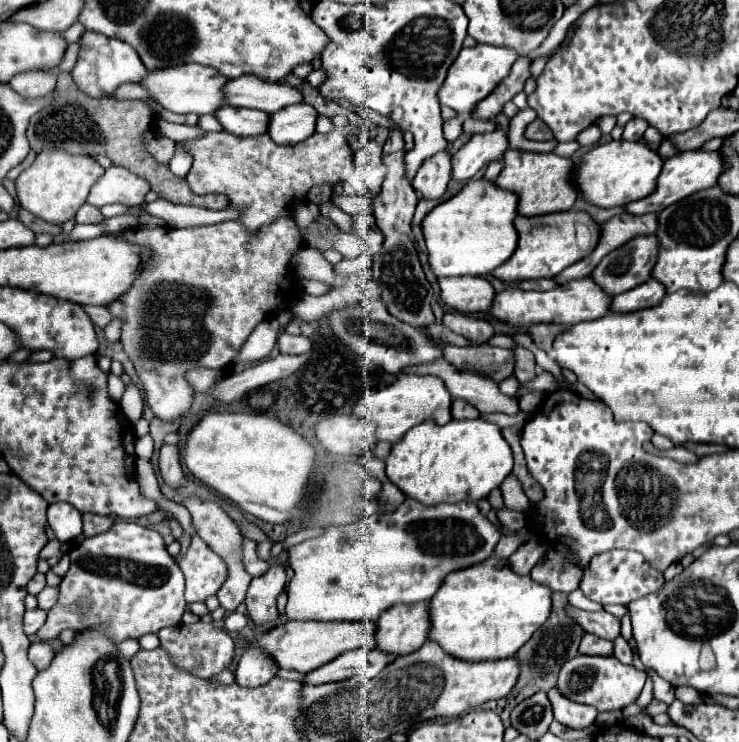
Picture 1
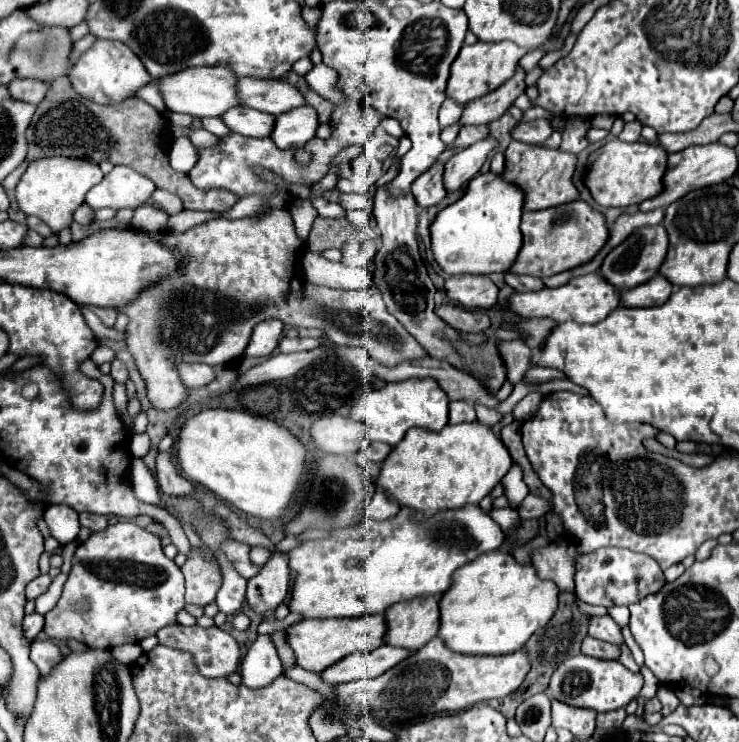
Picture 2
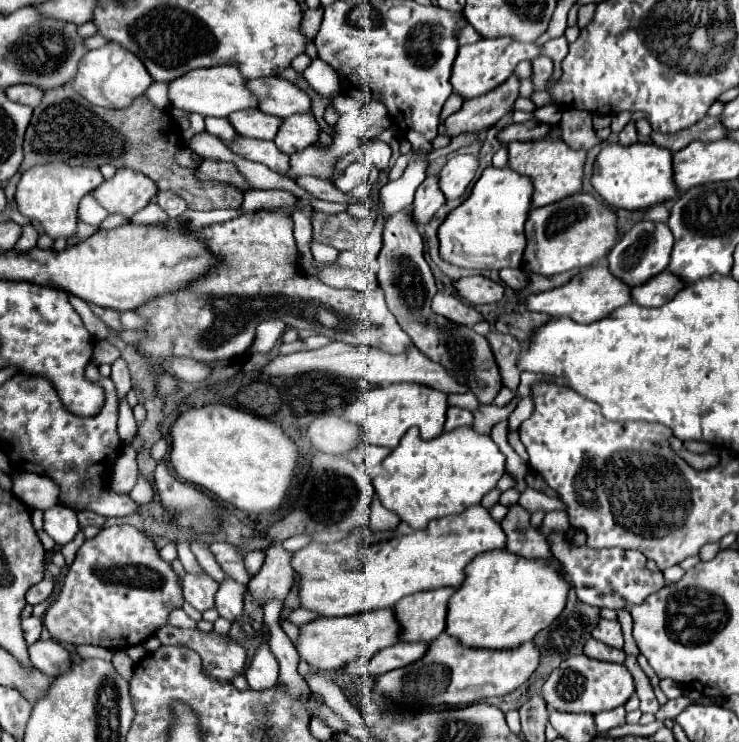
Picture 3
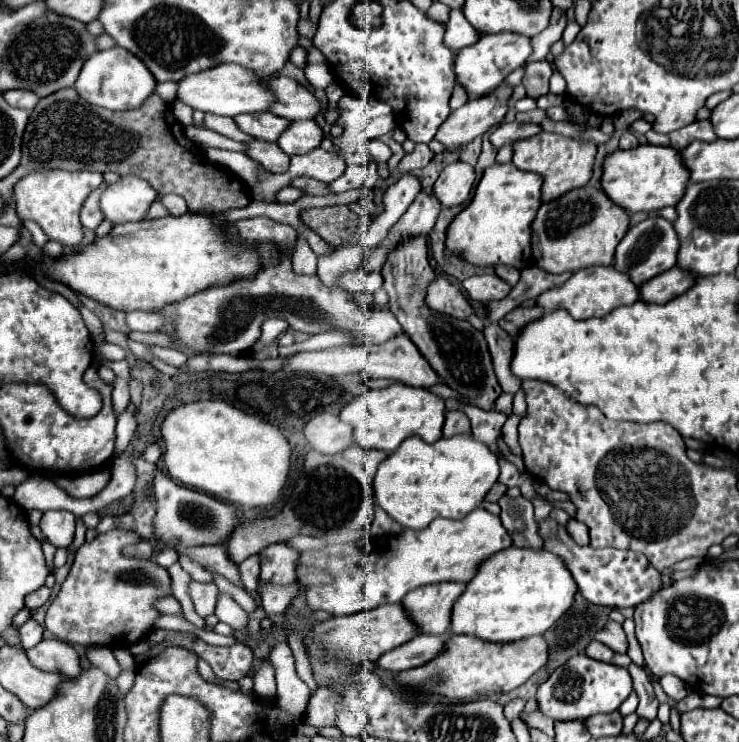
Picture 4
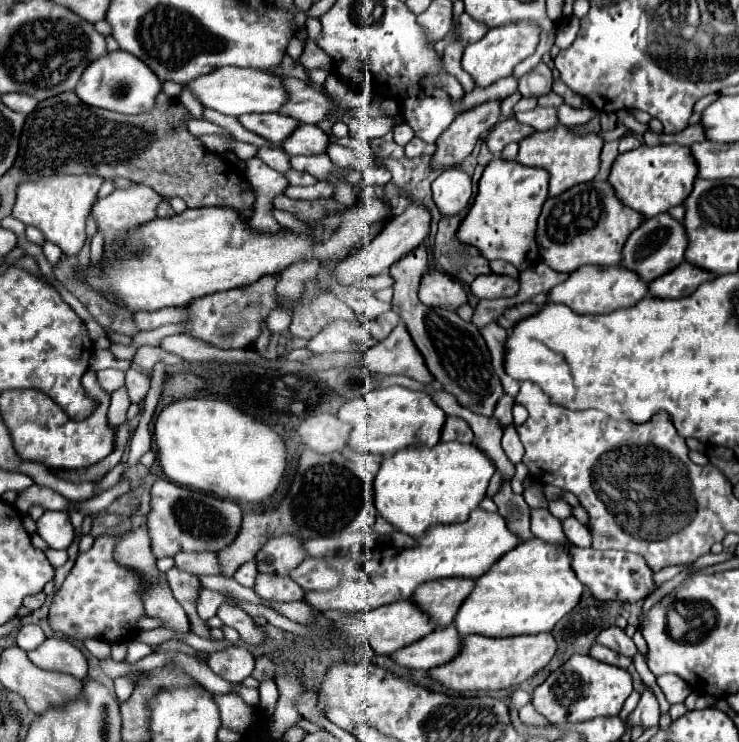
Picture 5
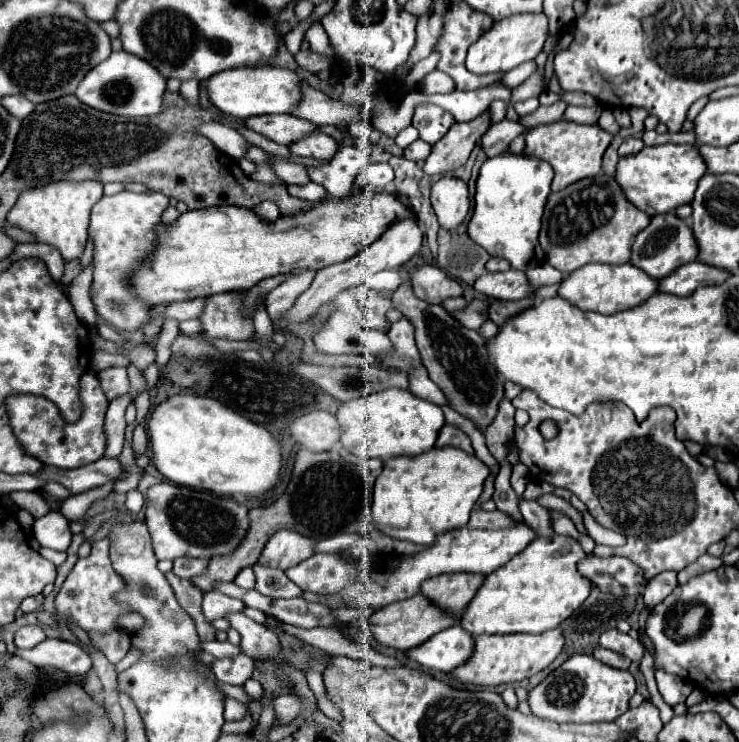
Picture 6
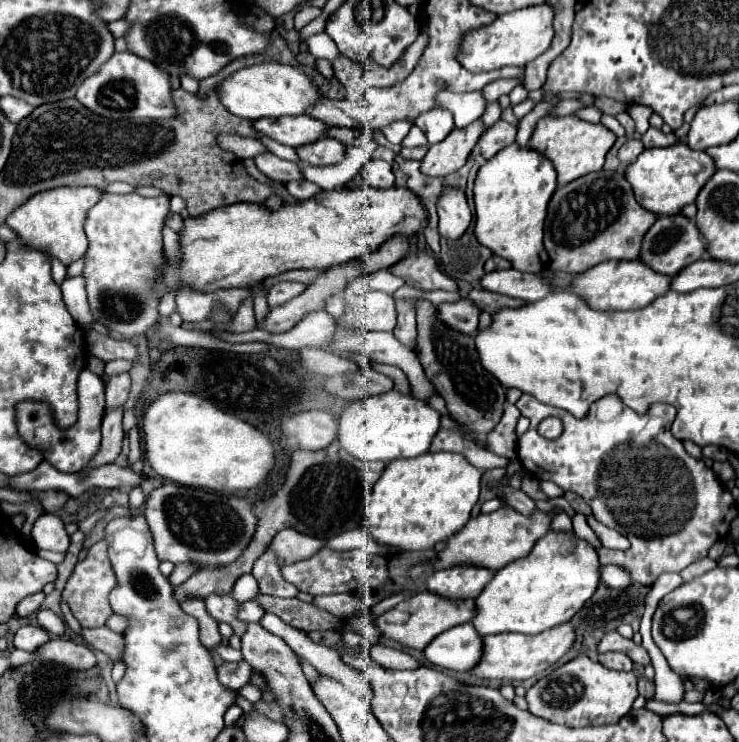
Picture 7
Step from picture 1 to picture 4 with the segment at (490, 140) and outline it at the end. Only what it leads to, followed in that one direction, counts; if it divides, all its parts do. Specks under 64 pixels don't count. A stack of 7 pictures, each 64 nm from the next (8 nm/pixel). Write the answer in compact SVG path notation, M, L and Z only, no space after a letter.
M454 162L440 172L434 184L434 194L444 208L452 208L468 200L472 184L474 184L474 168L464 162Z

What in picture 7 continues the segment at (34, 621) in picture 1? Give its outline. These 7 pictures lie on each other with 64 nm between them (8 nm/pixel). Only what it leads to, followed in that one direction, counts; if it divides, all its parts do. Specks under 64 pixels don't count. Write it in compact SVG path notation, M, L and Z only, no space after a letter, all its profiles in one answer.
M28 624L28 626L22 626L14 634L14 648L26 650L26 652L34 652L40 646L44 646L48 640L50 640L50 636L48 636L48 632L44 628Z

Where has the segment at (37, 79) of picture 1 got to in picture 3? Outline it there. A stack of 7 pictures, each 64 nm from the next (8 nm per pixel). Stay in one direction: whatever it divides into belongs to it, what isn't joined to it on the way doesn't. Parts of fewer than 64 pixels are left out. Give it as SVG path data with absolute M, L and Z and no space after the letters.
M18 84L18 86L10 86L6 88L6 96L12 100L12 102L20 102L24 106L32 106L36 108L44 96L44 92L36 86L30 86L30 84Z

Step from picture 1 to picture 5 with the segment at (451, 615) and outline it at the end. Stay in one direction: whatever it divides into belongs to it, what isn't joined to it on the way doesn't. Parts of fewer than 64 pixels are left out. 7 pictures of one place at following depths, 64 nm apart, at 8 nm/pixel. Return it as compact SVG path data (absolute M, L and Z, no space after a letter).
M530 538L522 546L510 550L506 556L502 556L484 576L476 580L476 586L472 594L464 600L460 606L454 624L460 630L460 634L482 634L490 638L506 638L506 636L520 636L520 634L540 634L550 632L560 618L564 618L582 598L586 586L578 582L574 570L572 570L572 554L570 554L570 542L564 544L552 544L544 542L540 538Z

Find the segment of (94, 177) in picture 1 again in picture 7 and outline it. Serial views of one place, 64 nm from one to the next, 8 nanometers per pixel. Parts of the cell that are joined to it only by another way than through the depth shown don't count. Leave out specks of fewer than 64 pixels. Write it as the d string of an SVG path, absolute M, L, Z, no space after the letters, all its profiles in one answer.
M80 186L80 188L56 188L46 190L36 196L32 196L28 202L24 202L20 208L16 208L8 218L6 224L18 234L18 238L32 248L46 250L50 256L58 258L64 266L70 266L74 260L82 258L86 248L84 242L84 220L88 210L100 200L100 190L92 186Z

